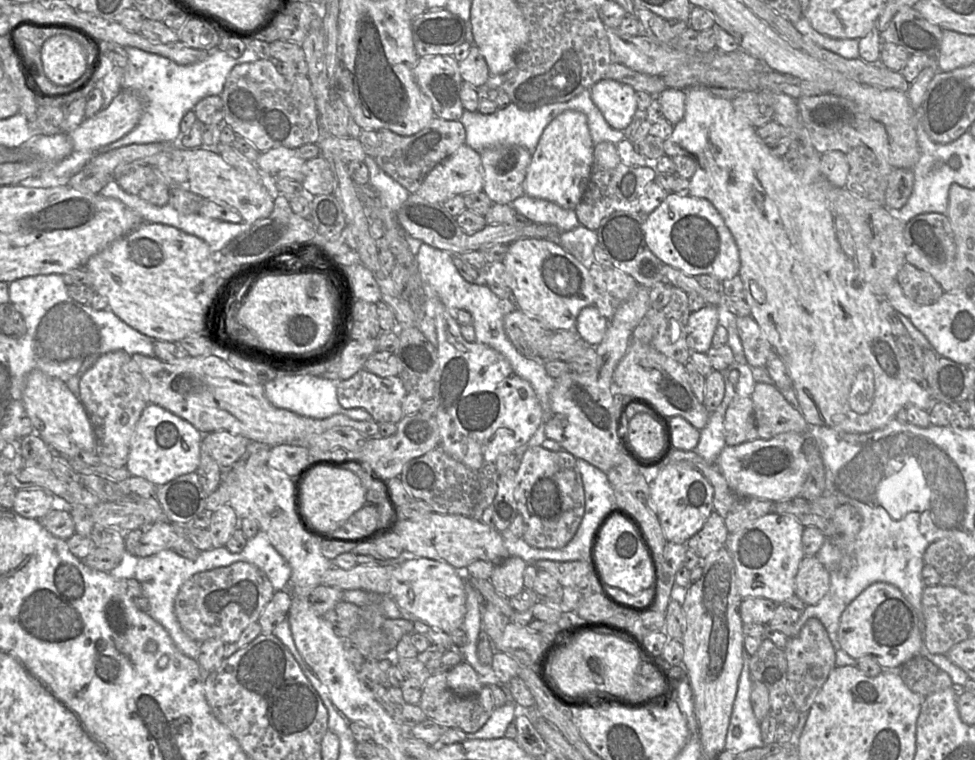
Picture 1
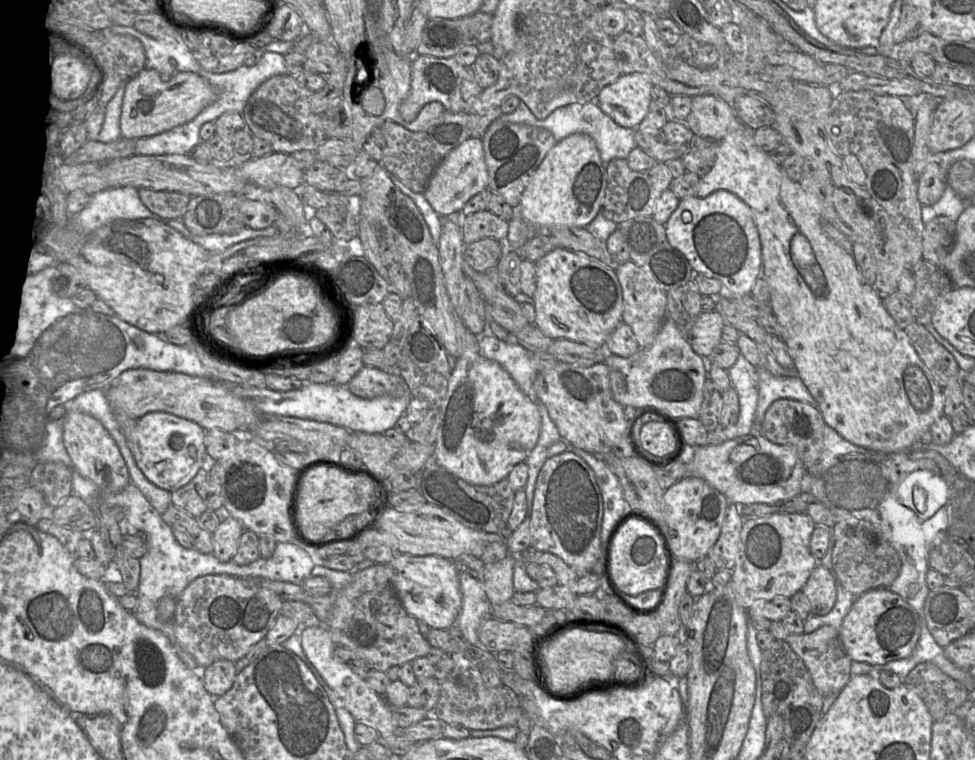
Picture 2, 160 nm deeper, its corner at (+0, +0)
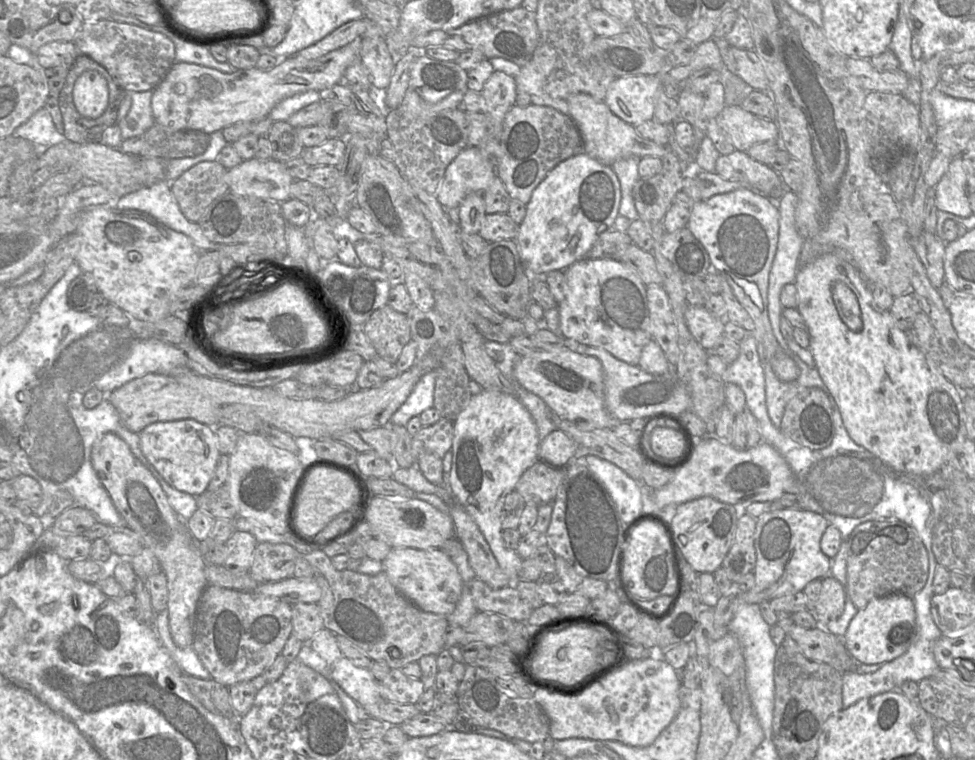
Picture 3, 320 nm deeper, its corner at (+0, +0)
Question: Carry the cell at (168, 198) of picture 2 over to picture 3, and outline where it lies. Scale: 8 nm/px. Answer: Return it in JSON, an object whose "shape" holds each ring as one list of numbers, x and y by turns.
{"shape":[[217,160,202,161,170,182,170,188,185,218,198,223,208,206,229,192,227,169]]}

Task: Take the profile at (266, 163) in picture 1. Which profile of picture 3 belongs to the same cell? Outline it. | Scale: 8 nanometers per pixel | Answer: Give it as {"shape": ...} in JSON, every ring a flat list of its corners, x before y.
{"shape":[[252,158,227,170,227,184,233,194,282,203,290,198,294,181,285,163]]}

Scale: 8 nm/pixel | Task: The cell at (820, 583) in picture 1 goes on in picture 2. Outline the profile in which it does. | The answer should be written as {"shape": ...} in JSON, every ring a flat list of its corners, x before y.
{"shape":[[818,563,801,590,808,598,812,615,824,616,833,608,836,597,836,578]]}

